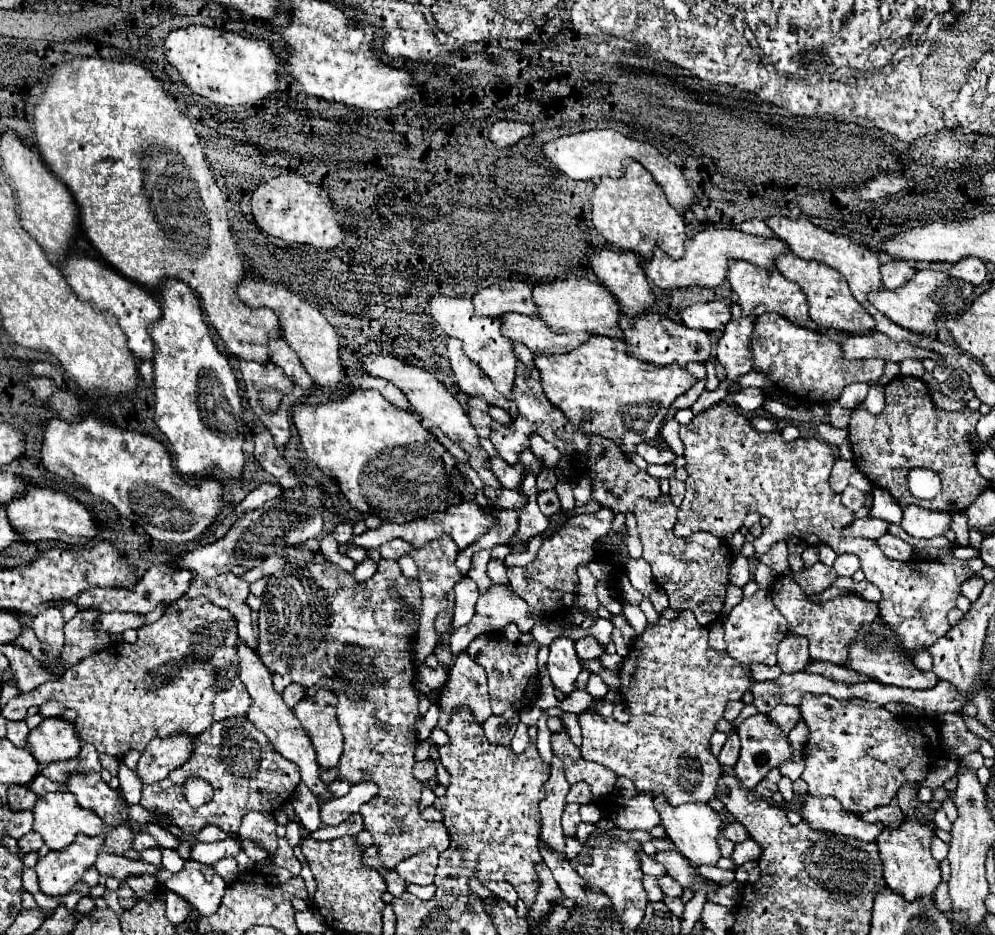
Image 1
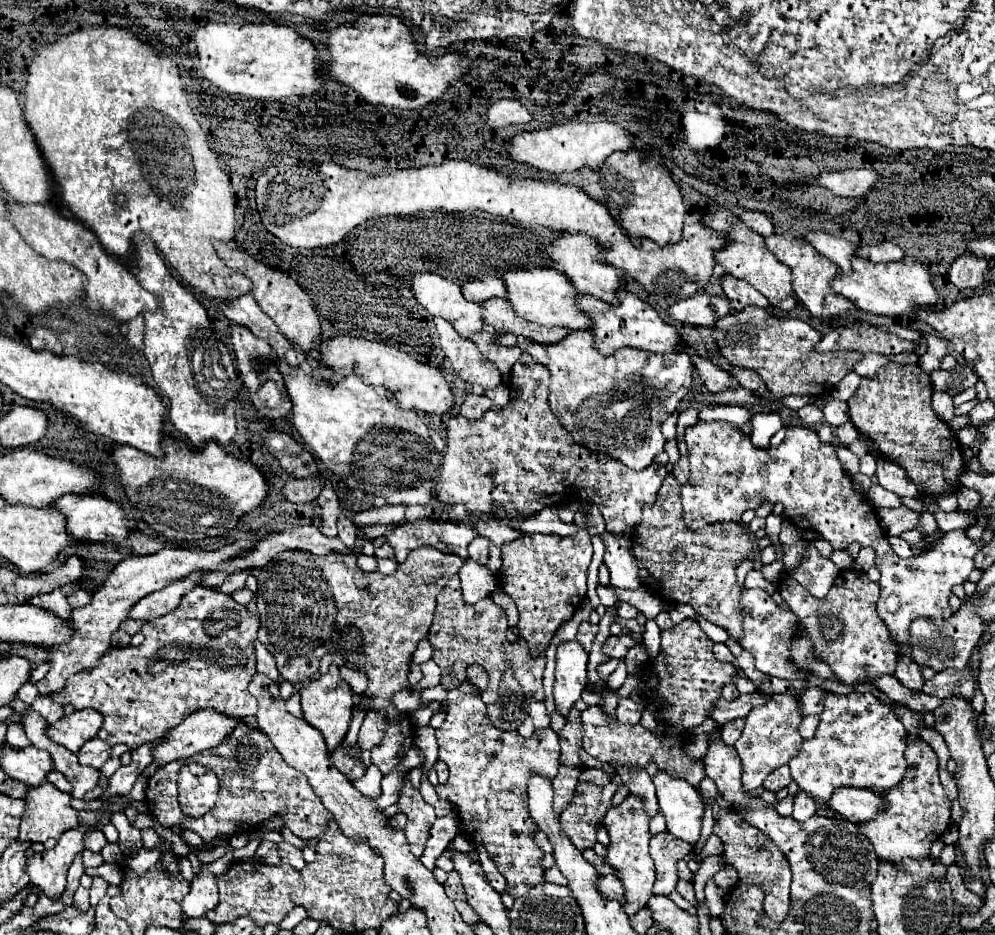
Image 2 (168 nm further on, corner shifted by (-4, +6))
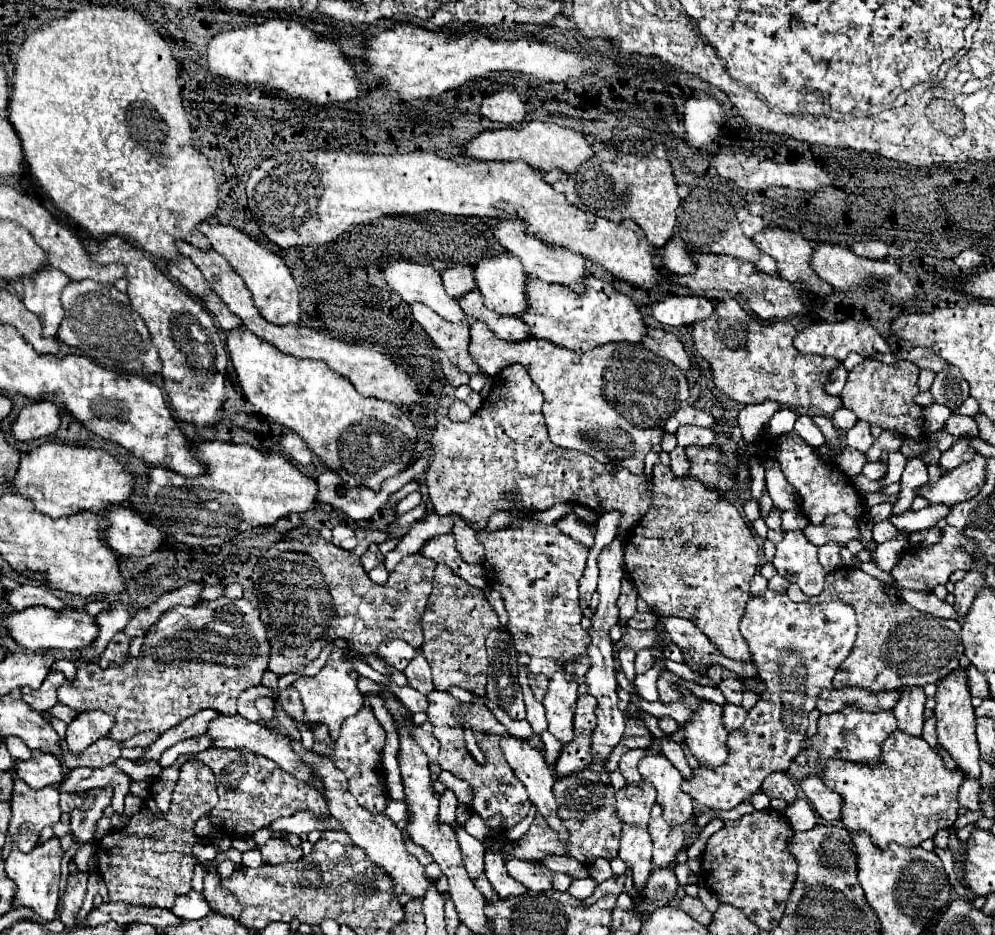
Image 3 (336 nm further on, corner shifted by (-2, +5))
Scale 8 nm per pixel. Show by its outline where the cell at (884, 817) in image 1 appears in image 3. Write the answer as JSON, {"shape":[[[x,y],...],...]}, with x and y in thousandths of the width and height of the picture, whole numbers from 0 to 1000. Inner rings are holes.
{"shape":[[[810,830],[804,836],[804,845],[808,847],[810,856],[818,862],[820,871],[828,877],[842,877],[844,875],[844,862],[846,862],[846,853],[842,853],[840,847],[832,845],[828,841],[828,836],[824,834],[824,830]]]}

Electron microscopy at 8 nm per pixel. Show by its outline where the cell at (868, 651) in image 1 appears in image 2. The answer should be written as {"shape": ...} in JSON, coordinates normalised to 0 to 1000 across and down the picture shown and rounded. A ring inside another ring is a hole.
{"shape":[[[949,716],[941,720],[937,726],[929,728],[927,739],[933,743],[941,743],[945,748],[953,748],[957,743],[977,748],[981,739],[981,724],[973,716],[969,716],[969,720],[959,720],[959,716]]]}

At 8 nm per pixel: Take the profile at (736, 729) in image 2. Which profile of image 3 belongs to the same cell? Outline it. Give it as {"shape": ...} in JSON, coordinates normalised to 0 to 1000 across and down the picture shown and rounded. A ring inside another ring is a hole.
{"shape":[[[730,753],[728,755],[728,776],[732,783],[740,781],[746,776],[746,772],[750,770],[750,759],[746,755],[738,755],[738,753]]]}

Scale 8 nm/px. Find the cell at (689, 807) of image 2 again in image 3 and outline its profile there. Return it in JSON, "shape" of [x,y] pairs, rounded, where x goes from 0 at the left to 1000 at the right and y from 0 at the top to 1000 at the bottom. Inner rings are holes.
{"shape":[[[649,806],[641,815],[641,826],[645,832],[659,843],[659,858],[665,862],[665,875],[679,883],[689,881],[697,875],[695,853],[683,845],[685,828],[675,819],[667,806]]]}

